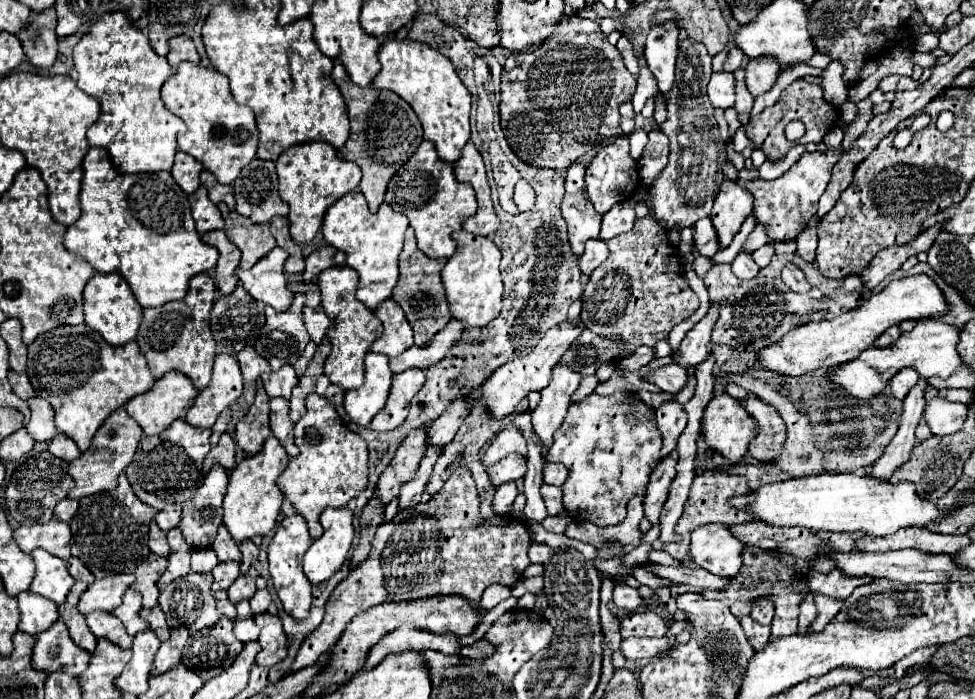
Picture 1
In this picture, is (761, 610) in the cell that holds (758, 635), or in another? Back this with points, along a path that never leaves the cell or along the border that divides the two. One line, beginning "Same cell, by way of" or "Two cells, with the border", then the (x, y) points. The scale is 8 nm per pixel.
Two cells, with the border (750, 615), (751, 618), (755, 620), (755, 622), (758, 622), (763, 626), (770, 627)

